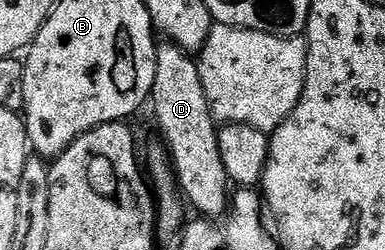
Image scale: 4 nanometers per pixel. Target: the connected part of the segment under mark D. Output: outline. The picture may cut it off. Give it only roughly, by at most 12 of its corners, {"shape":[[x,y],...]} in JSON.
{"shape":[[157,45],[152,107],[184,202],[231,206],[197,59]]}

